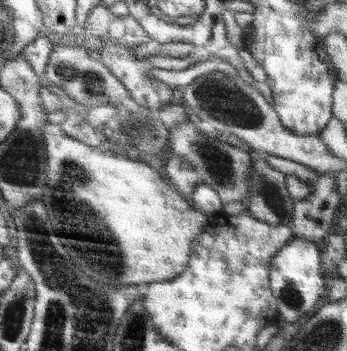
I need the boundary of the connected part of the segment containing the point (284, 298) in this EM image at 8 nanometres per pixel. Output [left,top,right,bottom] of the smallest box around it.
[272,238,325,324]

